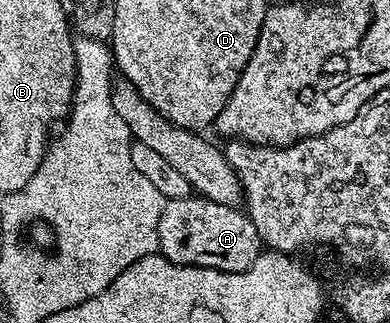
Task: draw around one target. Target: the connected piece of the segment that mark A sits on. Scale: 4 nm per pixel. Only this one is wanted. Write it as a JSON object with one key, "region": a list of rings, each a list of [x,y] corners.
{"region":[[[198,194],[164,203],[161,222],[157,222],[157,238],[159,252],[166,260],[194,268],[245,272],[261,254],[257,226],[253,226],[246,211],[221,206],[221,202],[207,200]]]}

